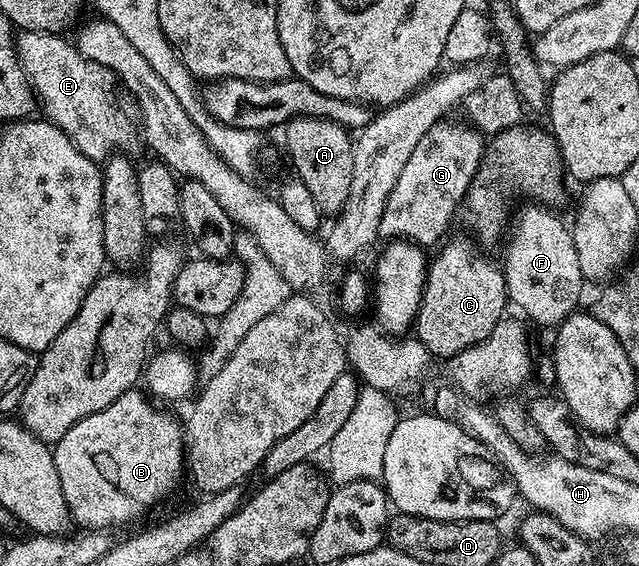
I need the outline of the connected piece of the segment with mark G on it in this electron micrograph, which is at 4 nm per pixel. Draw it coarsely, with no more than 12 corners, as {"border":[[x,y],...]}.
{"border":[[463,120],[422,135],[380,237],[429,247],[457,216],[486,141]]}

